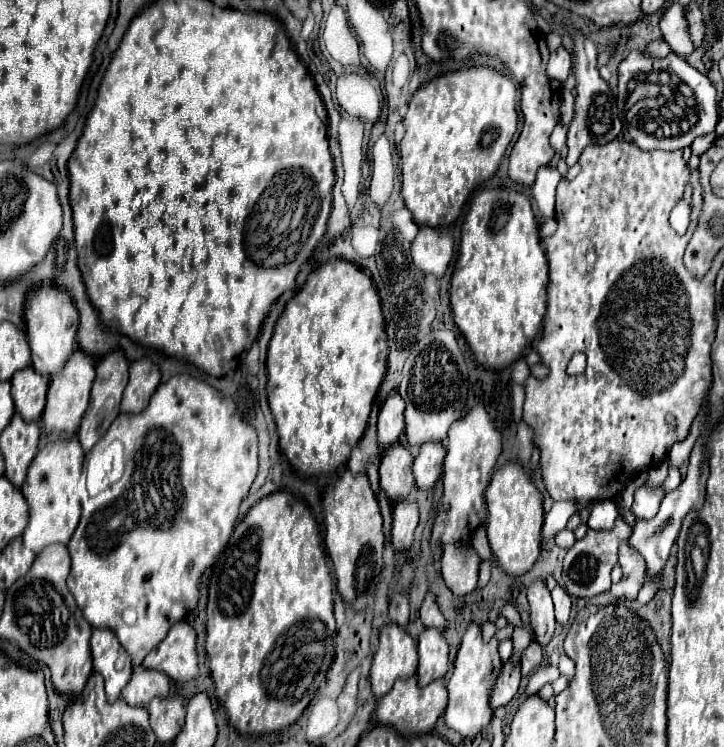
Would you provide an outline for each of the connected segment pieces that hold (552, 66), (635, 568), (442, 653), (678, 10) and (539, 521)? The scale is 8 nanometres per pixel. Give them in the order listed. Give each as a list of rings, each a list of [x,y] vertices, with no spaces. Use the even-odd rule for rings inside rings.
[[[559,47],[557,51],[551,53],[549,57],[549,65],[547,65],[547,75],[551,79],[557,79],[557,81],[565,81],[569,77],[569,71],[571,71],[571,55],[565,47]]]
[[[629,543],[621,545],[621,555],[619,555],[619,565],[623,571],[623,577],[619,583],[611,587],[611,593],[617,597],[617,601],[635,601],[637,593],[643,587],[643,561],[637,557],[635,551],[629,549]]]
[[[425,629],[419,635],[419,667],[417,677],[421,685],[429,685],[435,679],[445,677],[449,669],[449,649],[443,633],[439,629]]]
[[[673,3],[665,11],[665,15],[661,19],[661,33],[663,33],[663,39],[671,45],[673,53],[677,53],[681,57],[687,57],[689,53],[693,53],[695,45],[689,37],[685,13],[683,13],[683,7],[679,3]]]
[[[521,463],[503,465],[487,487],[487,539],[499,567],[509,575],[527,573],[541,551],[541,527],[543,527],[543,497],[537,491],[529,471]]]

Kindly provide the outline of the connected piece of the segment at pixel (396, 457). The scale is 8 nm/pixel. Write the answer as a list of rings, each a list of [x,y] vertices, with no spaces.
[[[395,443],[391,447],[387,447],[383,451],[383,457],[381,457],[381,465],[379,465],[379,485],[381,489],[387,493],[389,499],[397,499],[397,497],[405,497],[409,495],[413,489],[415,489],[415,479],[413,479],[413,455],[409,453],[409,449],[403,445],[403,443]]]

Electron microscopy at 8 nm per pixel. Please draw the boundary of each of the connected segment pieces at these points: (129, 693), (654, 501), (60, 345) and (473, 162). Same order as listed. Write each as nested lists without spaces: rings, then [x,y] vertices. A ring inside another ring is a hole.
[[[139,667],[131,673],[129,683],[123,687],[121,699],[133,705],[149,705],[153,697],[165,697],[169,693],[169,687],[171,681],[165,677],[165,673]]]
[[[639,487],[635,491],[635,501],[633,501],[633,513],[637,519],[651,519],[655,517],[657,509],[659,509],[659,503],[661,503],[663,495],[661,495],[661,489],[647,489],[647,487]]]
[[[37,285],[23,305],[23,319],[27,327],[27,343],[31,349],[31,367],[37,369],[37,373],[53,375],[61,371],[61,365],[69,359],[73,353],[77,341],[77,309],[73,305],[73,299],[63,289],[57,289],[55,285]]]
[[[493,67],[457,69],[421,85],[403,117],[401,195],[417,225],[449,227],[469,195],[499,167],[517,131],[515,83]],[[483,133],[483,147],[481,147]]]

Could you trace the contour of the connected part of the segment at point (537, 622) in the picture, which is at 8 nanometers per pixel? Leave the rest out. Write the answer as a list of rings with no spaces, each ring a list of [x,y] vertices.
[[[535,579],[529,585],[527,599],[531,605],[531,627],[535,631],[535,641],[539,645],[547,645],[555,629],[555,615],[553,615],[553,601],[543,579]]]

